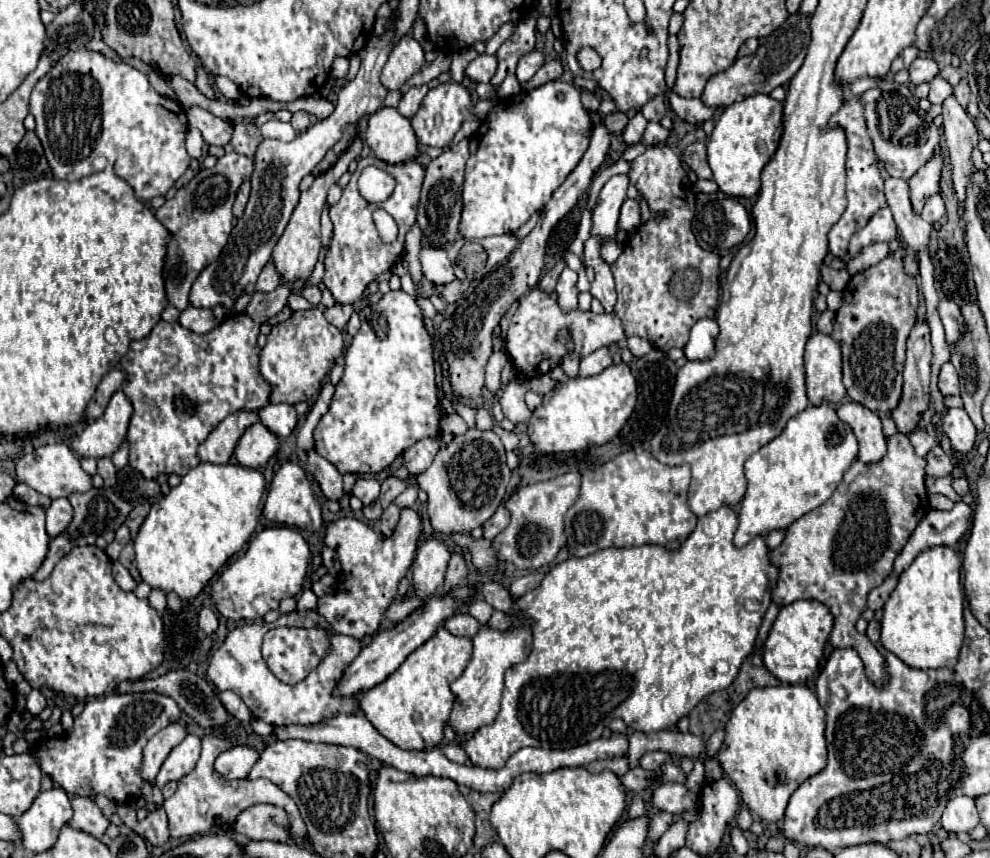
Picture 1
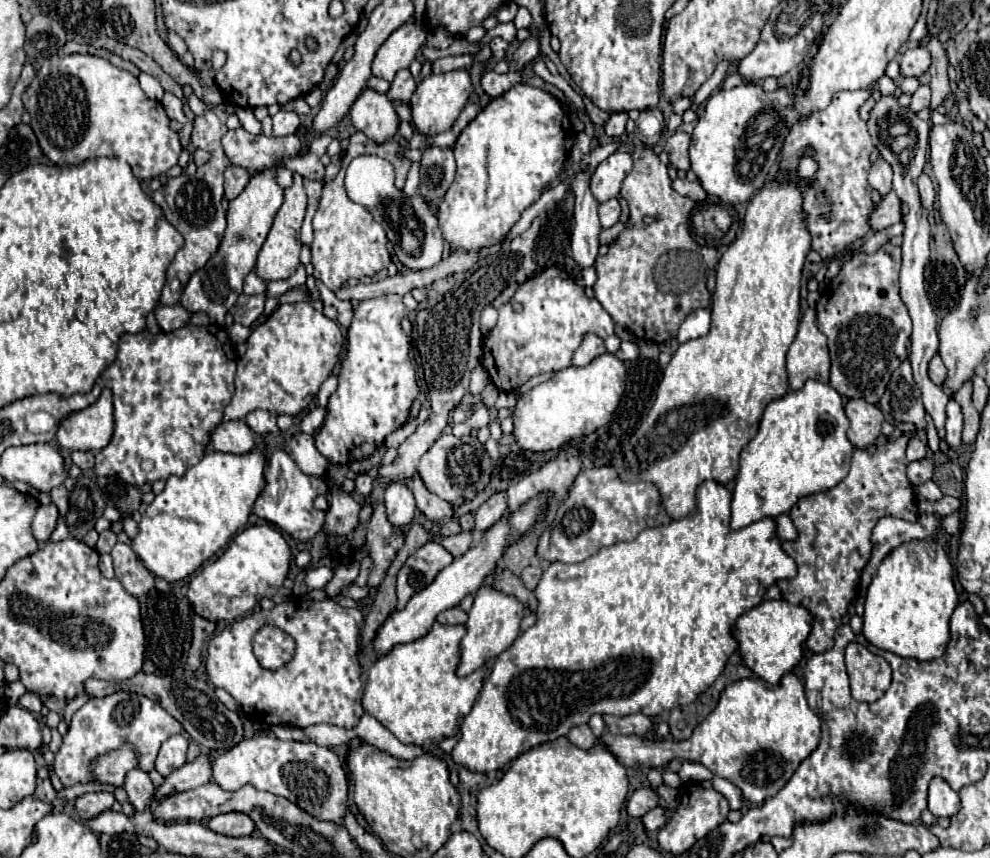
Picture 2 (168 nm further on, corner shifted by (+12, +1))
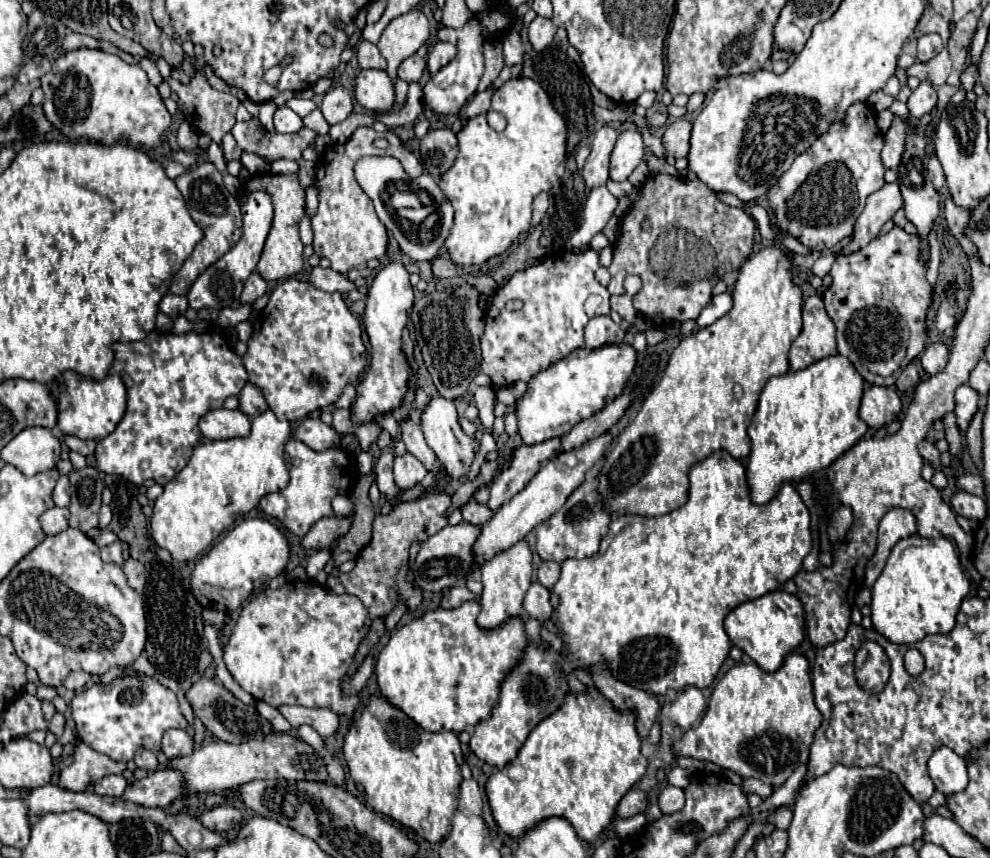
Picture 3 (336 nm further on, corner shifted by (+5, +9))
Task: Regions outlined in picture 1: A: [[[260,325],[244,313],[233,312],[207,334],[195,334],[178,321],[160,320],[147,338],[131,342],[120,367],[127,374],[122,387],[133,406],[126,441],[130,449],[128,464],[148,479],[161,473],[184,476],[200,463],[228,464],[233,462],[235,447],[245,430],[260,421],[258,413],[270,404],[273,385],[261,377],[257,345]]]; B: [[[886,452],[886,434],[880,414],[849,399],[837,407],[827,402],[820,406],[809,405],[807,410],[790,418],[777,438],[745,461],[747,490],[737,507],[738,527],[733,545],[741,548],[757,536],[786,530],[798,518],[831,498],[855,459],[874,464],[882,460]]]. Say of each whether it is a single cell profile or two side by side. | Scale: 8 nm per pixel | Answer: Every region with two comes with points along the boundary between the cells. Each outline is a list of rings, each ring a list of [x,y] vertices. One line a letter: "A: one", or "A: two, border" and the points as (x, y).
A: two, border (258, 412), (237, 410), (229, 413), (196, 448), (196, 454), (200, 462)
B: two, border (836, 407), (836, 415), (850, 429), (857, 442), (856, 458)

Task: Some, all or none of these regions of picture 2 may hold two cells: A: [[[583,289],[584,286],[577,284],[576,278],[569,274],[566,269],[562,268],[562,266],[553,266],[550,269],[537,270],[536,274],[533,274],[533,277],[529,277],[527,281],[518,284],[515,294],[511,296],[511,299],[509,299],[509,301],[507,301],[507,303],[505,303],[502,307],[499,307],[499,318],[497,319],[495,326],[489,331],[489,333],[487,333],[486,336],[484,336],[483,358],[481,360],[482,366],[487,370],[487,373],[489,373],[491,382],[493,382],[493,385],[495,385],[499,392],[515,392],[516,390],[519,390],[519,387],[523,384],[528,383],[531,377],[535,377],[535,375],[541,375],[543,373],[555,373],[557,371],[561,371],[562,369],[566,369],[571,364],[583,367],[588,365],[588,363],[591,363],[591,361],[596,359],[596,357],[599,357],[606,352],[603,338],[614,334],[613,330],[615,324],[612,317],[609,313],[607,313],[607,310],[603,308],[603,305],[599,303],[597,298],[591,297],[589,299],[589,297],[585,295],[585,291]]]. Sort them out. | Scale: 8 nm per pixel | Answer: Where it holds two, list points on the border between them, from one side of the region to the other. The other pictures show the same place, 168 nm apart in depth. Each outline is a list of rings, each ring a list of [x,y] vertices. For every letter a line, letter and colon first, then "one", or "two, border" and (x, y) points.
A: two, border (602, 338), (594, 332), (587, 332), (572, 355), (572, 363)

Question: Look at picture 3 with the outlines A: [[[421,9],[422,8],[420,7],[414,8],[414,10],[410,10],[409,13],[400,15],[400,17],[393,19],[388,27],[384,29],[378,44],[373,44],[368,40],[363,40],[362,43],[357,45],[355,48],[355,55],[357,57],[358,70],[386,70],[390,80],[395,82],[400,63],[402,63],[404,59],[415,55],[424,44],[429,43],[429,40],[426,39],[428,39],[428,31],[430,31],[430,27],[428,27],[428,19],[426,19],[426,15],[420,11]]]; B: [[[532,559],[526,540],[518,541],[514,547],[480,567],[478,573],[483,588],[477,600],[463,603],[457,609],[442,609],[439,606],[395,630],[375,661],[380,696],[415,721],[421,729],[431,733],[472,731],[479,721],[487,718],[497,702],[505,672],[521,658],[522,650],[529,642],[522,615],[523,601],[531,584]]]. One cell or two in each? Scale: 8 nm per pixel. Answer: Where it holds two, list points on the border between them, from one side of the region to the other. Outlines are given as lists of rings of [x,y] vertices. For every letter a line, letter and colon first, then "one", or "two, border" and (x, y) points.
A: two, border (377, 44), (377, 49), (386, 62), (386, 69)
B: two, border (478, 599), (480, 609), (476, 623), (482, 628), (495, 628), (512, 616), (521, 616)

